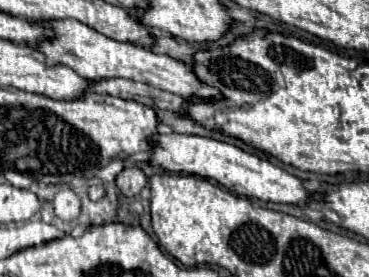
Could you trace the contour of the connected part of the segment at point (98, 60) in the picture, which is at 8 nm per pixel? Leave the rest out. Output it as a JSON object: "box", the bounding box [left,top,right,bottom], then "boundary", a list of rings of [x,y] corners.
{"box":[34,20,220,100],"boundary":[[[38,20],[36,24],[46,24],[46,28],[54,28],[54,32],[58,32],[58,40],[54,40],[54,44],[34,44],[34,48],[46,56],[48,66],[62,64],[62,66],[74,68],[74,72],[78,72],[80,76],[86,76],[88,80],[130,78],[186,98],[188,96],[200,96],[204,100],[220,98],[220,92],[216,88],[200,84],[198,78],[190,72],[190,68],[184,62],[178,62],[170,56],[154,54],[148,48],[106,38],[104,34],[84,26],[78,20]]]}

